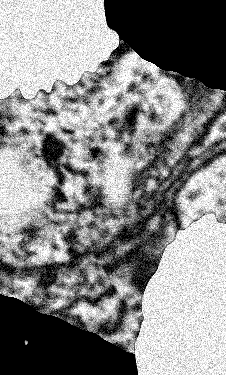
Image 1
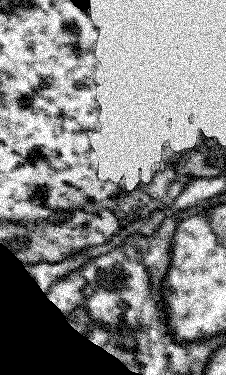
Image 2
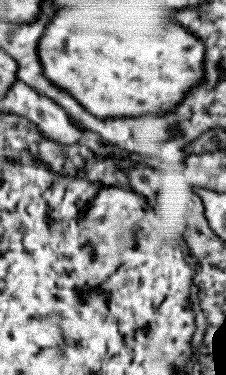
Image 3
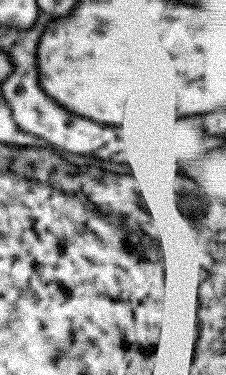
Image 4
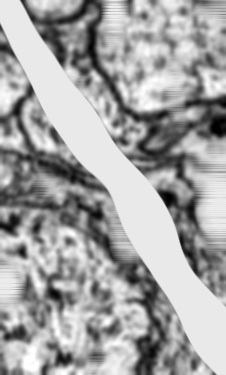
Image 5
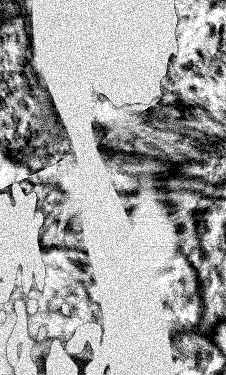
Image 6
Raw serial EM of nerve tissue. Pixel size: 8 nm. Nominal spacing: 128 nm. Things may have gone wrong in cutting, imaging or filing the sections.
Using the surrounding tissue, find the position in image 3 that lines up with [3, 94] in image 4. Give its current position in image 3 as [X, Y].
[30, 93]

